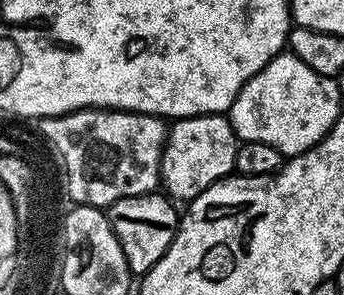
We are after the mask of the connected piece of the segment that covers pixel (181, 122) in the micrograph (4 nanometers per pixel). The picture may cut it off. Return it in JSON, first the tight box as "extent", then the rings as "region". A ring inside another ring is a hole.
{"extent":[160,114,238,200],"region":[[[196,114],[193,118],[176,119],[168,127],[161,153],[160,185],[164,193],[173,200],[191,200],[211,188],[211,184],[230,177],[237,164],[238,145],[238,136],[225,114]]]}

